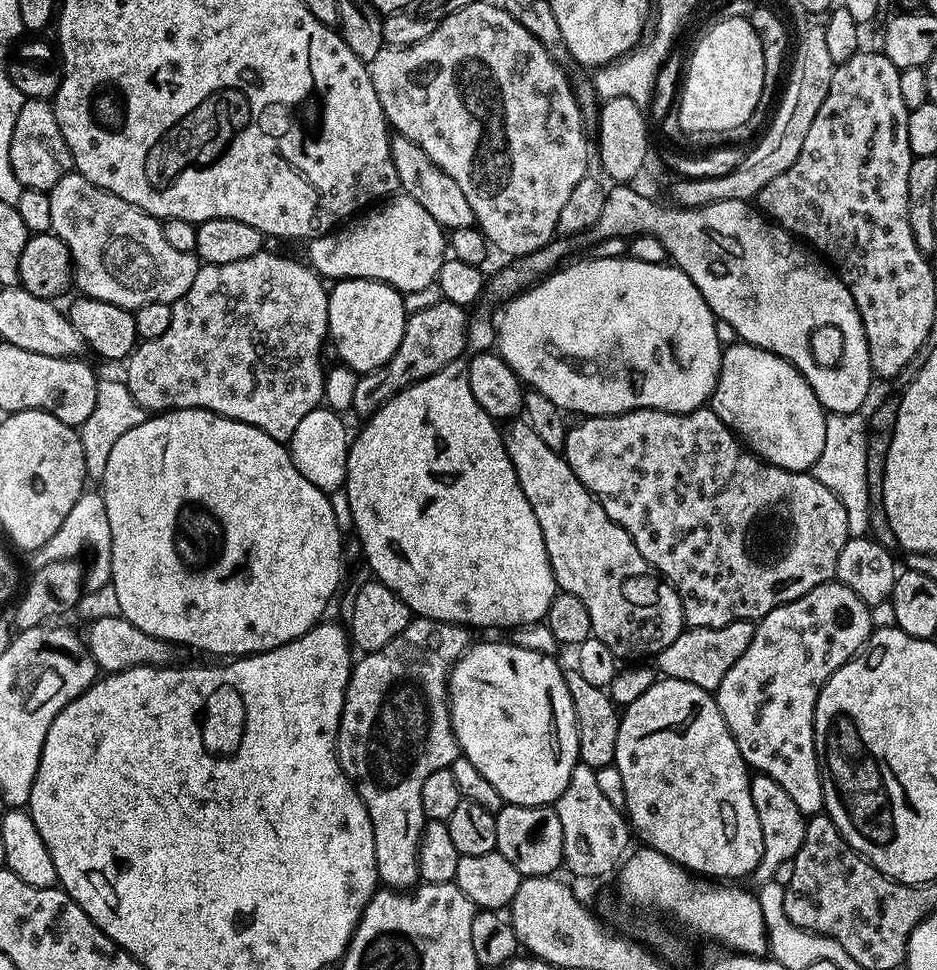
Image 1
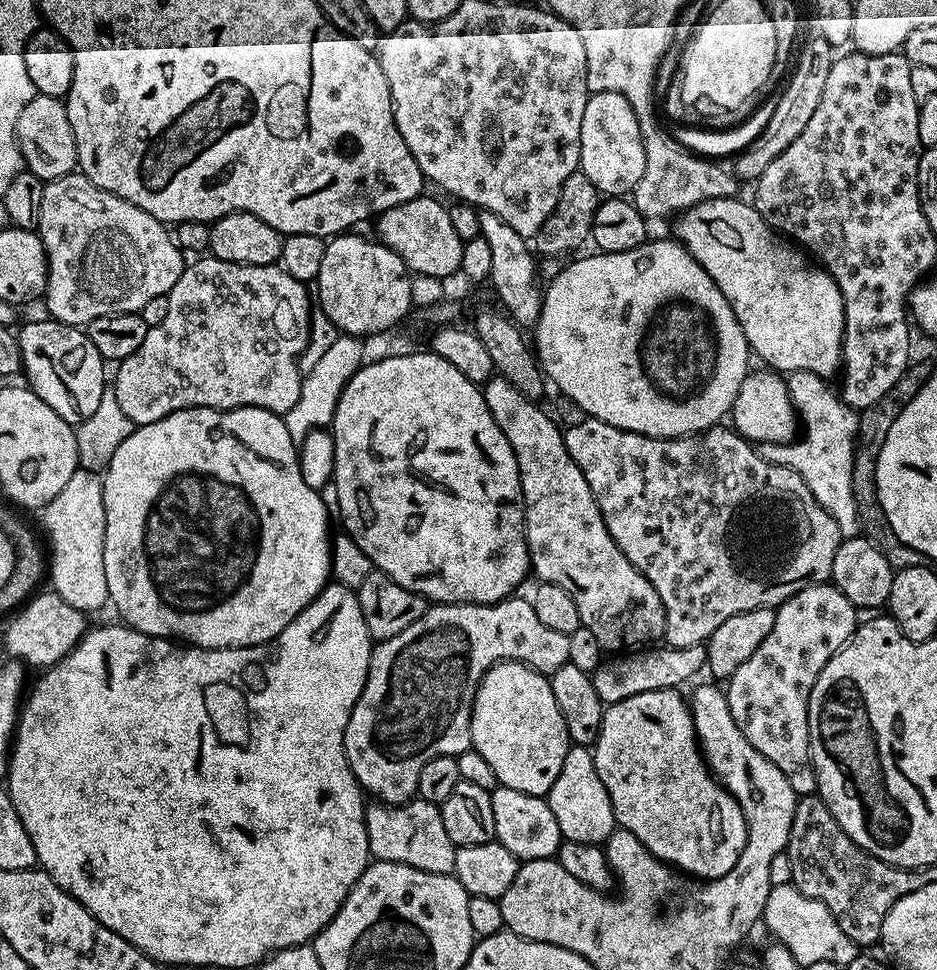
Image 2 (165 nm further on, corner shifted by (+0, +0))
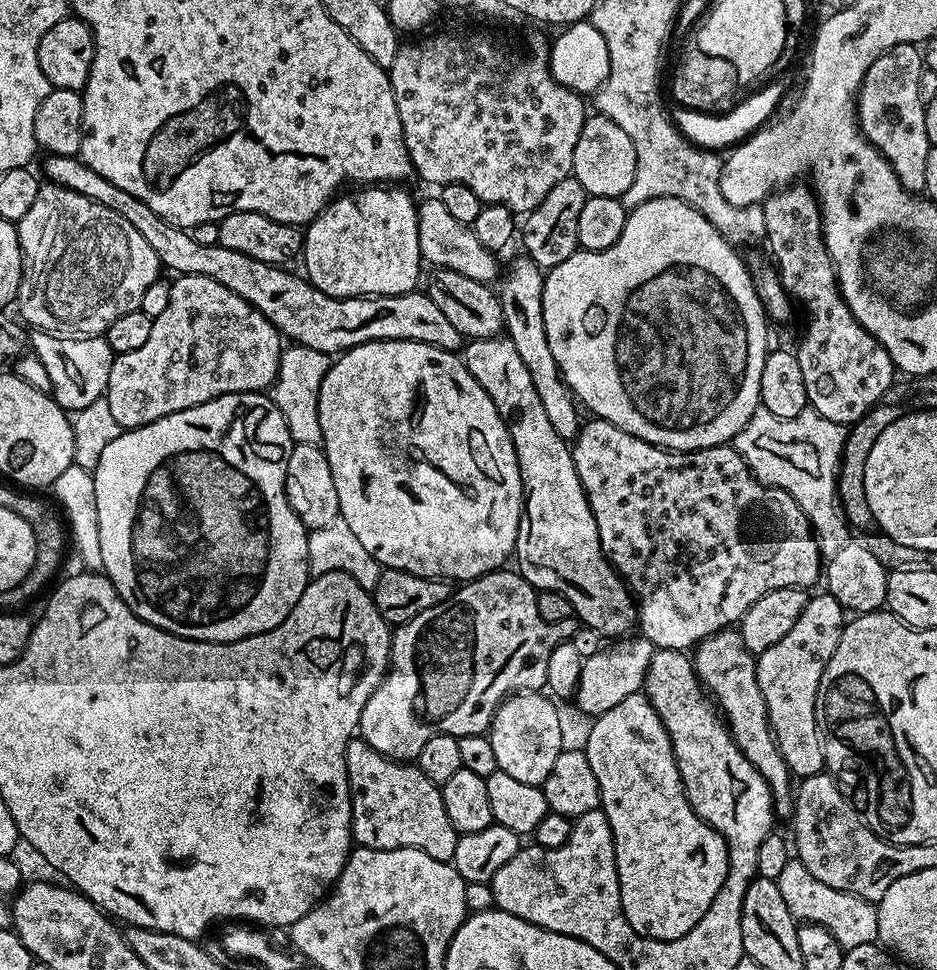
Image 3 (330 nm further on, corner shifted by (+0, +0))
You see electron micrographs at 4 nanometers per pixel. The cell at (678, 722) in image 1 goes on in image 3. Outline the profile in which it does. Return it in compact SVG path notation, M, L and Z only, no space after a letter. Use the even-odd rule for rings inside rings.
M637 694L630 698L622 698L622 702L618 702L618 706L613 706L612 709L606 710L606 714L595 717L591 724L592 729L588 732L588 741L582 744L582 750L590 762L590 770L594 770L594 778L598 778L599 809L602 819L608 824L610 856L614 861L614 879L620 887L620 901L626 922L630 922L630 926L635 932L646 940L682 938L686 934L690 934L690 930L694 930L694 926L698 926L698 922L702 922L702 914L706 914L706 910L710 910L710 902L714 902L714 894L718 894L718 890L722 890L722 882L728 873L726 842L722 838L722 834L718 834L718 830L714 830L705 820L698 818L698 814L690 806L688 796L684 792L684 783L678 774L678 766L672 753L672 743L647 696Z

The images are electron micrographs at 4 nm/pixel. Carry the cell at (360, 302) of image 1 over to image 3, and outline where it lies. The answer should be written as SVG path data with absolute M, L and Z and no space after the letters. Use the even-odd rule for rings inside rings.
M360 186L355 190L345 191L337 195L326 207L312 219L304 232L304 250L302 261L304 260L303 271L306 279L322 294L330 294L334 298L354 298L355 296L385 296L386 294L406 294L417 287L420 280L420 260L422 261L422 241L418 238L418 214L416 213L418 204L407 192L404 186Z

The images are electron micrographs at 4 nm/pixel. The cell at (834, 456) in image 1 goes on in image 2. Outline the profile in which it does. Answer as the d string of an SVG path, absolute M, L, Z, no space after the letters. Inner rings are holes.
M794 370L787 373L786 383L788 392L792 396L792 405L795 406L799 423L802 425L802 435L787 444L761 444L758 451L770 462L793 468L800 475L802 482L806 482L810 494L814 494L814 498L828 511L830 518L834 518L834 522L838 522L841 537L861 535L858 506L854 506L854 486L852 485L852 463L854 462L855 438L858 430L857 409L841 400L837 389L833 385L831 388L828 385L831 383L825 377L810 374L810 370Z

